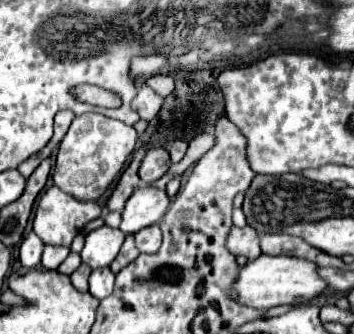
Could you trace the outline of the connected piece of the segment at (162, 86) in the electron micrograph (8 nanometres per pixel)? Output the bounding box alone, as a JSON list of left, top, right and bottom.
[147,75,173,97]

